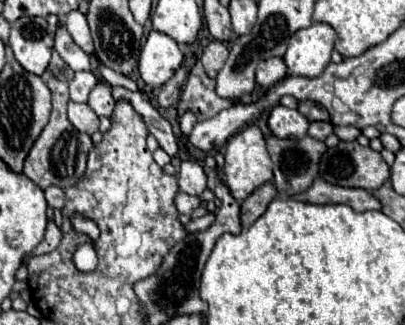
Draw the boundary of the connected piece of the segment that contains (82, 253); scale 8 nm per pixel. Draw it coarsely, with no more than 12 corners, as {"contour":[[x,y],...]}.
{"contour":[[90,243],[74,253],[78,271],[94,271],[96,251]]}

